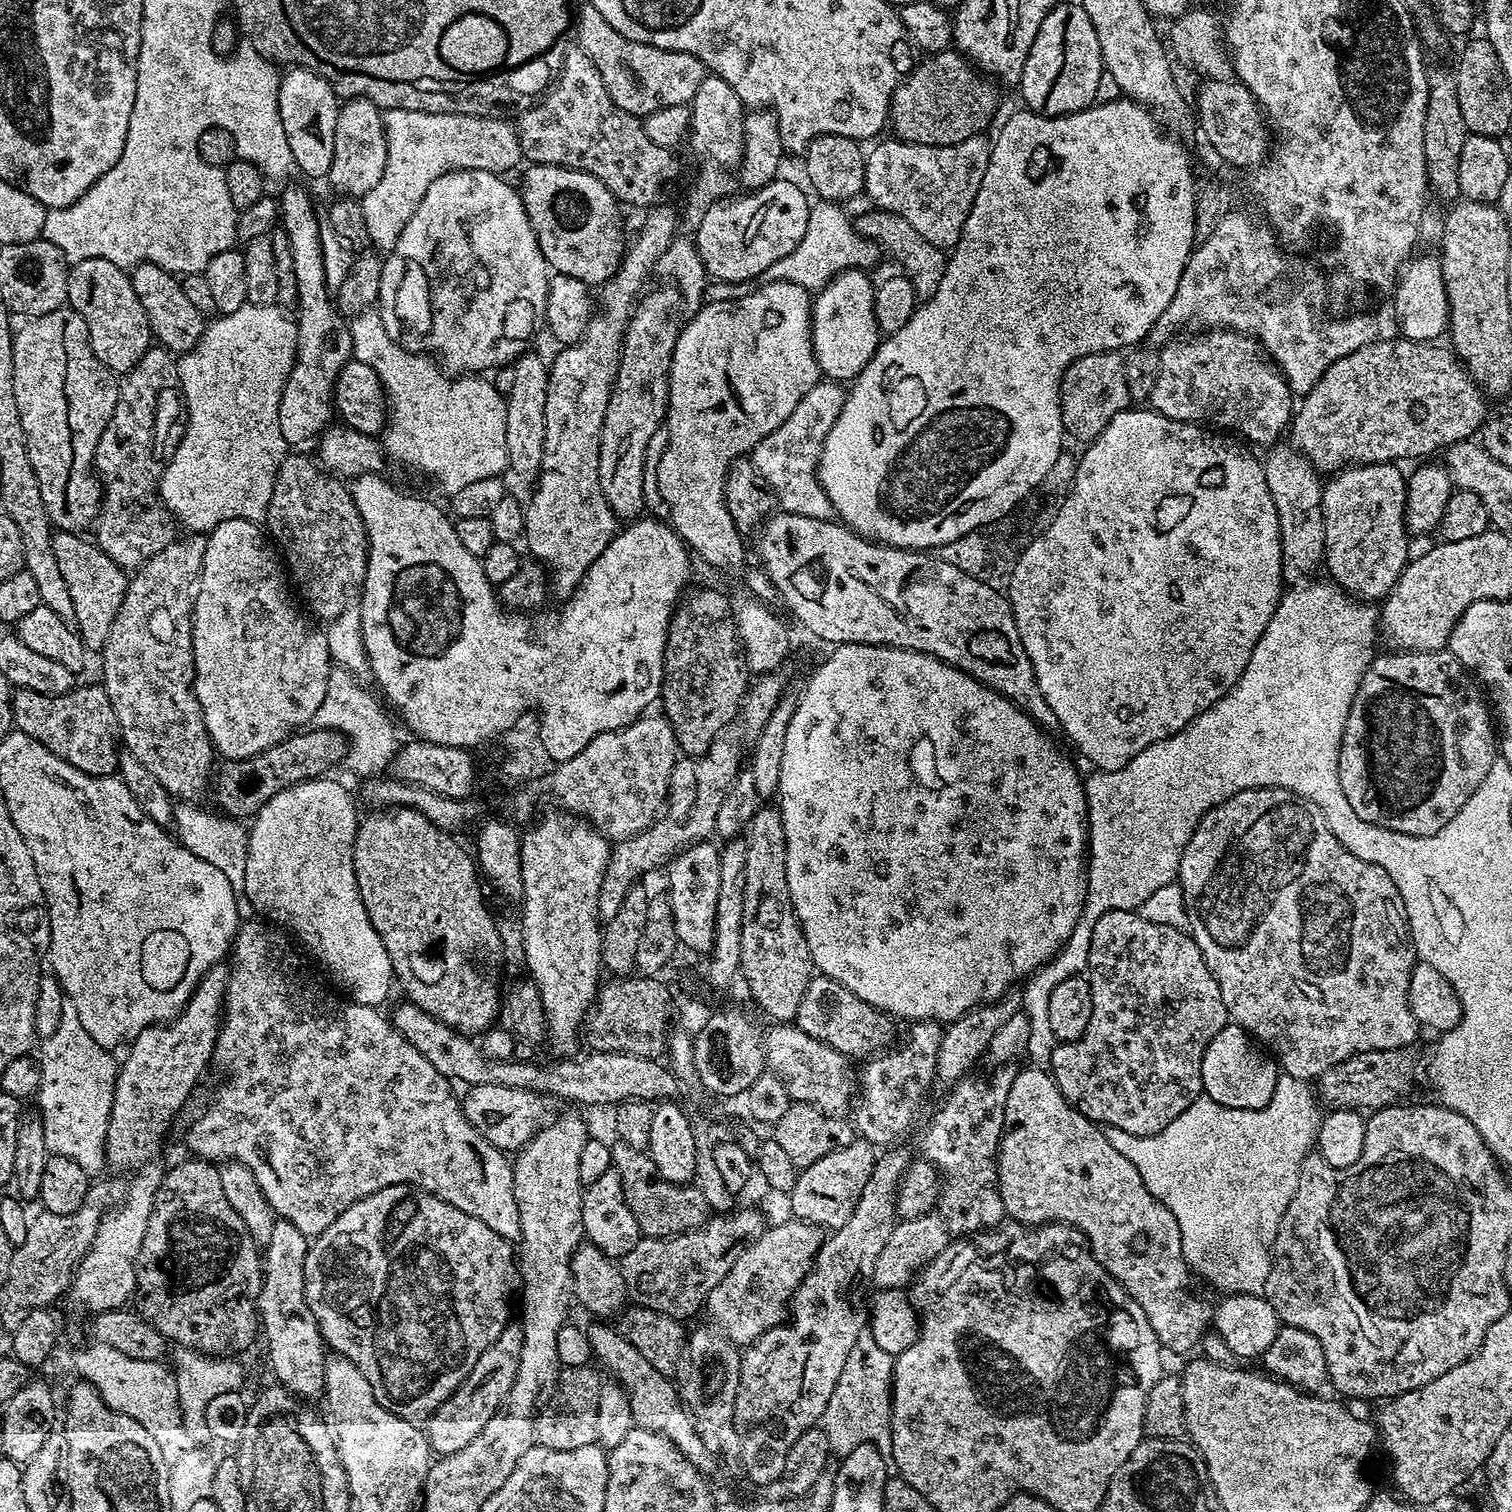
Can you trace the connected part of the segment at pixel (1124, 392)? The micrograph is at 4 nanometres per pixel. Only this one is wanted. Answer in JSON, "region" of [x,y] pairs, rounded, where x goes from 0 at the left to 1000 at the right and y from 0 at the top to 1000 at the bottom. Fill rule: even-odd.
{"region":[[[740,232],[724,233],[713,237],[704,245],[704,249],[701,253],[701,273],[704,280],[704,285],[707,289],[716,292],[725,291],[729,284],[741,272],[747,272],[749,265],[749,257],[746,256],[746,248],[743,244],[744,236]]]}

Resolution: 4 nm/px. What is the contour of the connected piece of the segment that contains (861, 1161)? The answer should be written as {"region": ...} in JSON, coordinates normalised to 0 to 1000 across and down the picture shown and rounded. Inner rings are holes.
{"region":[[[571,753],[564,753],[562,758],[550,762],[546,766],[542,766],[536,772],[531,773],[526,778],[526,784],[524,785],[523,804],[531,807],[532,810],[539,810],[543,813],[552,813],[565,803],[565,798],[567,798],[567,792],[570,792],[570,787],[573,787],[573,782],[575,782],[577,772],[581,767],[577,757]]]}

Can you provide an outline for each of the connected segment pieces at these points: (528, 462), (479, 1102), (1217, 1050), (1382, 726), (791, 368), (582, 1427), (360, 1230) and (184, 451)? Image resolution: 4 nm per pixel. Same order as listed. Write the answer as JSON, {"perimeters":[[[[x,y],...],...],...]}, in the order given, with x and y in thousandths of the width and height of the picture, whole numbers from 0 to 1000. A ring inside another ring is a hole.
{"perimeters":[[[[354,231],[341,236],[338,241],[339,257],[335,259],[335,300],[336,310],[344,315],[356,315],[361,292],[361,261],[364,241]]],[[[313,717],[306,723],[306,732],[311,745],[329,761],[341,763],[354,753],[360,741],[360,728],[351,721],[329,717]]],[[[813,677],[804,685],[796,698],[796,722],[813,733],[835,733],[839,731],[847,711],[843,700],[833,694],[819,677]]],[[[918,430],[916,432],[916,434],[913,433],[908,436],[901,448],[899,456],[894,461],[893,472],[890,475],[890,480],[884,499],[884,517],[888,520],[888,525],[890,530],[893,530],[893,536],[898,538],[899,542],[909,545],[911,548],[919,548],[921,552],[927,553],[948,553],[951,552],[951,549],[958,547],[959,543],[962,542],[967,533],[970,533],[970,530],[975,525],[975,522],[980,520],[980,515],[985,512],[985,507],[991,505],[991,487],[989,483],[987,485],[988,474],[985,468],[985,472],[984,472],[984,468],[979,461],[979,456],[977,450],[974,449],[971,442],[966,440],[964,435],[960,431],[957,430],[951,431]]],[[[511,185],[503,187],[503,188],[503,193],[497,193],[495,196],[490,194],[485,198],[478,198],[478,200],[472,200],[470,202],[464,203],[458,208],[461,209],[456,214],[454,212],[454,218],[450,219],[450,227],[444,235],[444,261],[443,263],[443,280],[444,278],[444,283],[443,282],[443,292],[439,298],[439,304],[435,305],[433,308],[434,323],[435,325],[439,325],[439,333],[442,335],[442,340],[444,341],[443,349],[449,353],[450,357],[460,367],[461,365],[470,375],[477,376],[479,378],[483,378],[483,376],[488,375],[487,376],[489,376],[493,372],[493,355],[485,348],[485,343],[483,343],[483,337],[480,337],[480,332],[479,331],[478,325],[480,324],[480,313],[483,311],[483,308],[486,304],[494,302],[497,297],[501,295],[501,292],[504,292],[504,290],[507,290],[507,287],[509,287],[515,282],[517,282],[517,279],[520,276],[522,276],[525,269],[528,269],[528,266],[530,266],[530,263],[533,263],[533,260],[538,255],[542,254],[544,251],[544,247],[540,239],[536,226],[538,196],[533,191],[525,187]]],[[[392,903],[384,905],[374,904],[370,908],[370,917],[368,923],[358,933],[354,939],[354,949],[358,958],[364,959],[382,959],[394,955],[396,948],[396,922],[398,911]]],[[[261,783],[234,795],[234,798],[224,803],[224,806],[216,811],[213,817],[206,821],[201,838],[202,861],[212,878],[212,884],[215,890],[219,894],[220,892],[223,897],[230,899],[239,906],[251,929],[267,939],[280,940],[304,919],[304,915],[313,906],[316,898],[319,898],[319,896],[337,874],[338,870],[336,870],[339,868],[339,860],[340,862],[339,851],[343,849],[343,831],[341,827],[339,829],[339,825],[339,823],[327,816],[321,808],[298,798],[298,795],[286,791],[285,788],[276,787],[269,783]]],[[[163,200],[155,208],[149,208],[143,210],[135,218],[135,223],[128,229],[118,236],[118,243],[119,244],[119,256],[120,257],[120,265],[124,267],[124,284],[114,302],[114,305],[110,305],[106,317],[106,330],[108,331],[108,335],[114,339],[114,342],[120,347],[122,347],[125,353],[137,353],[141,349],[144,349],[147,345],[160,343],[161,344],[174,345],[177,341],[179,331],[183,321],[183,312],[185,310],[188,302],[191,301],[192,295],[187,288],[187,282],[185,281],[185,269],[187,259],[190,252],[190,248],[193,246],[193,241],[196,239],[196,216],[196,212],[193,212],[188,206],[185,206],[183,202],[171,202]]]]}

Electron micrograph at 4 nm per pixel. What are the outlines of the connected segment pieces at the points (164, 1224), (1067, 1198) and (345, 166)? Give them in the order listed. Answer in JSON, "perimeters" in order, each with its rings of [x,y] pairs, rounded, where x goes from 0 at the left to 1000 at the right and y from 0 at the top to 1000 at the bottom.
{"perimeters":[[[[124,766],[120,770],[116,770],[114,773],[108,776],[106,781],[106,787],[104,789],[103,797],[101,798],[99,808],[97,808],[97,819],[94,819],[93,825],[93,833],[91,834],[91,841],[90,842],[90,851],[91,853],[91,860],[93,857],[93,863],[91,867],[96,873],[98,873],[101,877],[108,882],[108,886],[114,890],[120,892],[126,892],[128,894],[134,895],[136,897],[142,898],[156,898],[161,894],[167,888],[171,886],[171,860],[172,858],[172,851],[175,847],[175,835],[173,826],[168,821],[165,813],[163,813],[163,808],[157,806],[155,798],[149,793],[149,788],[147,788],[147,779],[146,778],[146,772],[142,769],[133,767],[132,766]]],[[[680,706],[678,709],[674,708],[673,710],[671,716],[669,718],[665,741],[669,745],[661,753],[659,776],[661,778],[661,789],[663,790],[663,795],[664,796],[664,804],[667,808],[678,811],[687,811],[691,808],[700,808],[702,810],[706,810],[708,812],[713,813],[720,819],[720,823],[722,825],[722,829],[726,832],[726,835],[729,835],[730,839],[749,856],[750,861],[753,861],[753,864],[755,864],[755,869],[758,869],[758,872],[762,875],[763,882],[767,886],[768,892],[772,893],[773,895],[774,895],[774,894],[787,894],[790,889],[792,891],[794,888],[795,884],[800,880],[799,875],[802,873],[804,875],[804,878],[803,878],[804,883],[809,885],[815,897],[835,897],[836,893],[840,890],[843,883],[843,868],[840,861],[837,858],[826,858],[819,856],[812,856],[809,858],[810,860],[802,868],[801,864],[788,853],[788,845],[790,846],[790,844],[787,841],[786,833],[783,831],[783,827],[780,821],[780,814],[778,813],[776,803],[773,802],[772,798],[768,796],[766,792],[758,786],[758,783],[755,780],[755,777],[753,776],[753,774],[750,772],[750,770],[747,767],[743,766],[742,763],[739,763],[739,761],[737,761],[737,759],[734,758],[731,749],[726,744],[723,743],[722,741],[719,741],[718,738],[710,737],[709,731],[699,721],[698,716],[694,716],[694,710],[691,707],[690,709],[688,706]]],[[[229,66],[226,68],[224,83],[221,83],[221,107],[216,117],[216,121],[223,124],[223,128],[230,131],[240,131],[253,120],[256,110],[256,87],[254,85],[254,74],[247,66]]]]}

